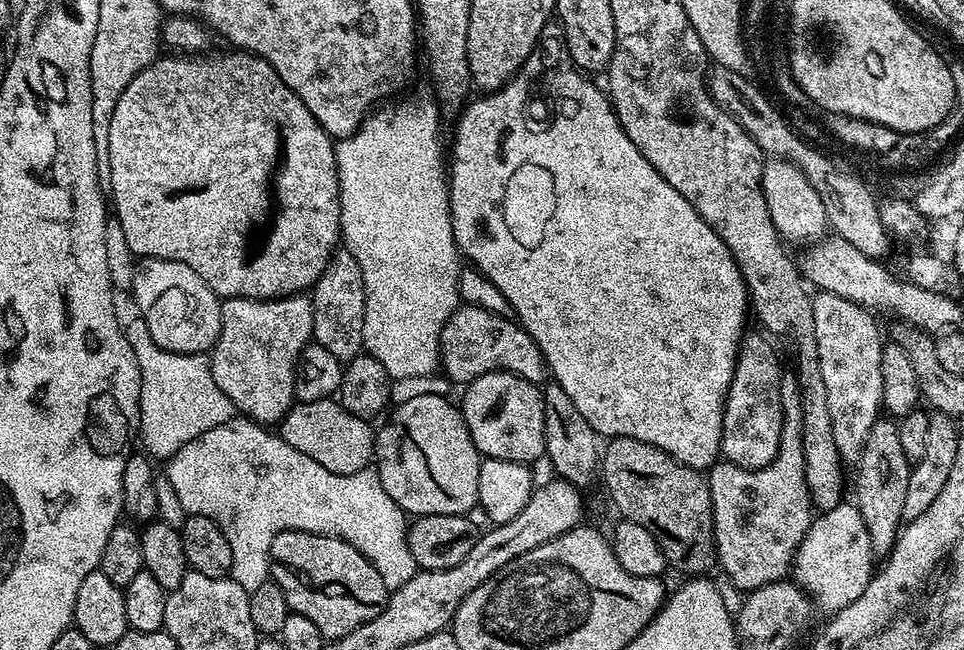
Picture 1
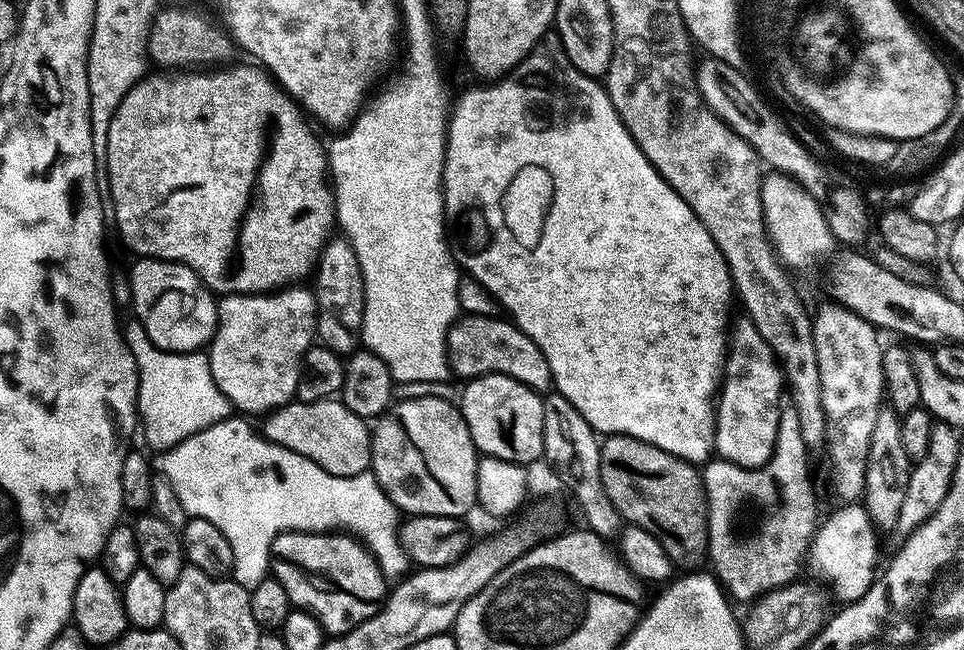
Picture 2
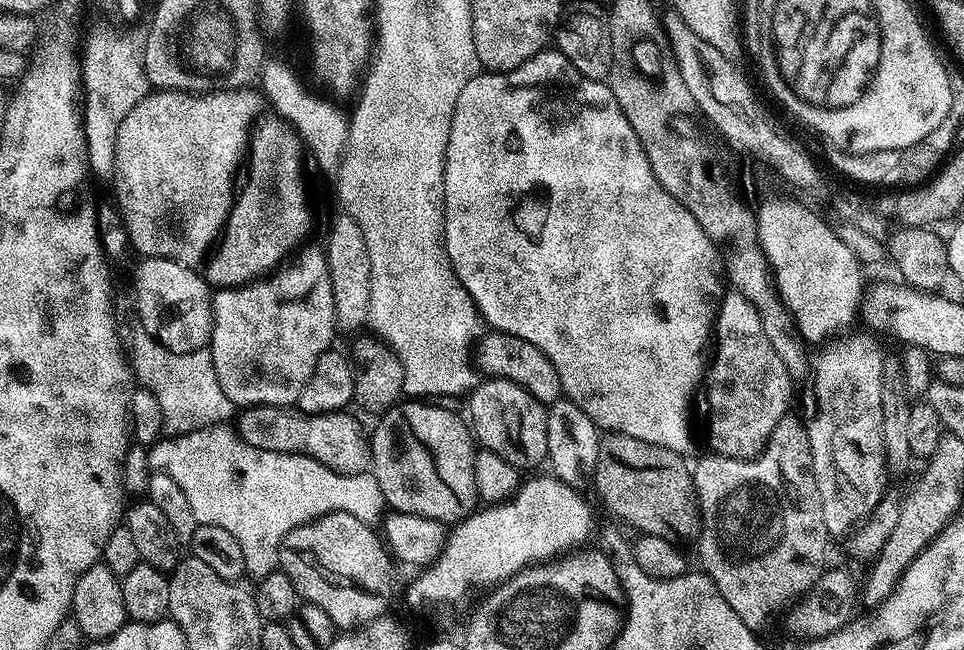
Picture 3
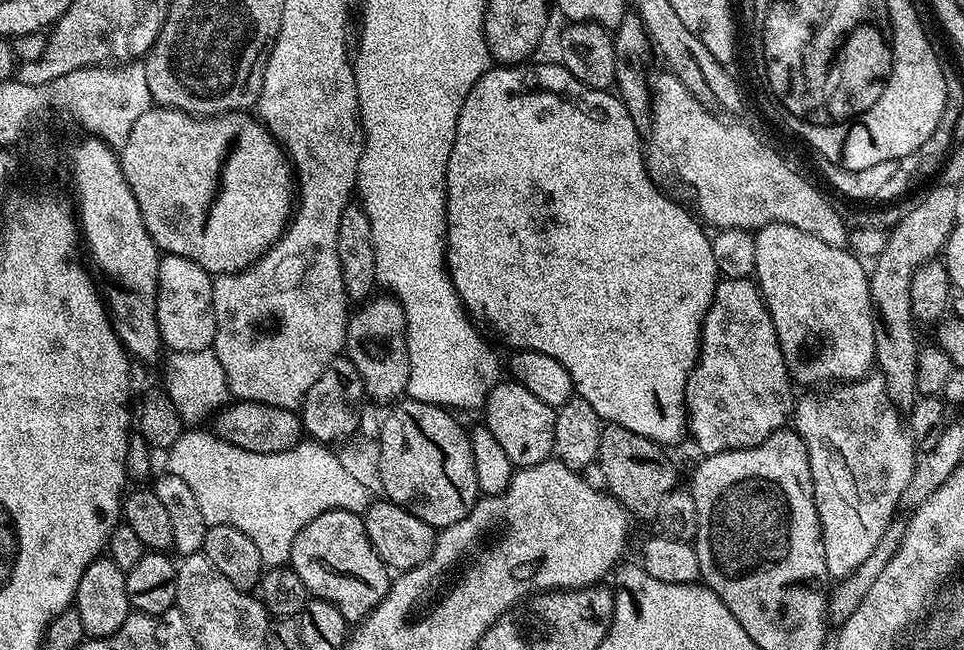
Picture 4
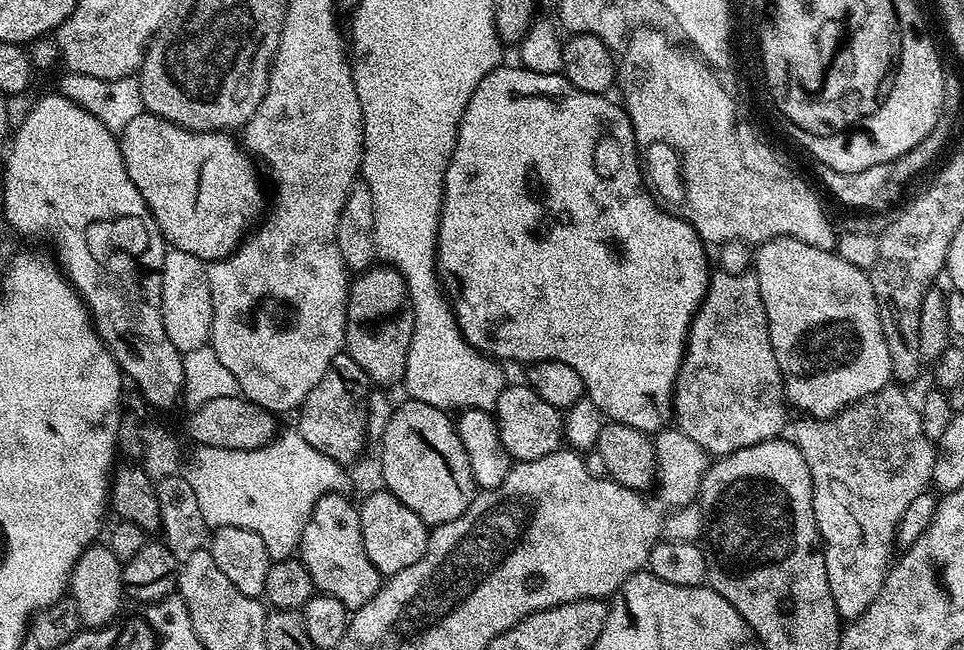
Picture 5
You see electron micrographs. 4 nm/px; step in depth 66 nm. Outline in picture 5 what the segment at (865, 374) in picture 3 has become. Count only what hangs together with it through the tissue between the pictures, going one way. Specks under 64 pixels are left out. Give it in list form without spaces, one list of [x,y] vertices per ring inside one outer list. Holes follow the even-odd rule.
[[[889,386],[842,409],[829,420],[800,418],[796,425],[791,425],[794,443],[798,450],[802,450],[806,466],[810,466],[814,518],[820,531],[830,594],[834,594],[836,609],[844,622],[858,619],[882,590],[894,560],[892,548],[897,543],[896,528],[899,520],[906,506],[918,494],[925,492],[932,480],[937,449],[922,430],[922,418],[917,405],[911,404],[903,391],[907,392],[903,387]]]

